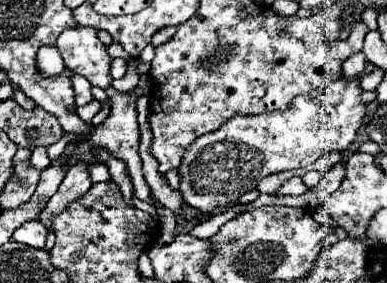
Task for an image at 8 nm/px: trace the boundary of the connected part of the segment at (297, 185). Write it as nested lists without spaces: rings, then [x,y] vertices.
[[[293,177],[293,179],[285,181],[275,195],[277,195],[277,197],[283,197],[283,195],[303,195],[305,191],[307,191],[307,187],[305,187],[305,183],[301,181],[301,177]]]

